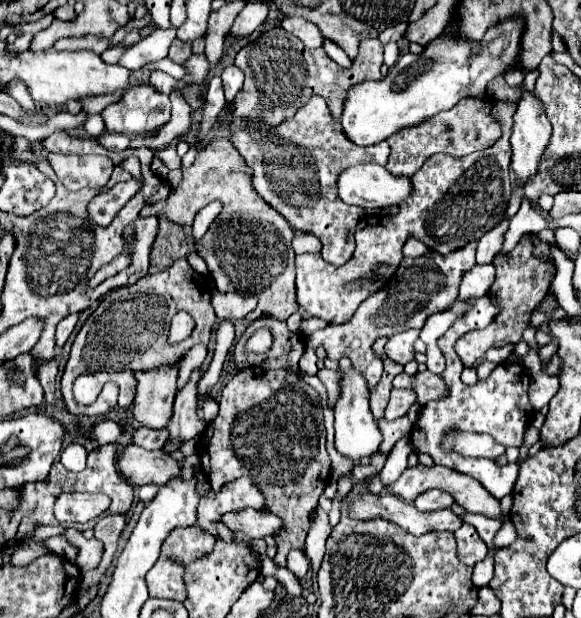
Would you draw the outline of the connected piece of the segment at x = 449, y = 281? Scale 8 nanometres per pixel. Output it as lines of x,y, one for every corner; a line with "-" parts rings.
466,244
464,248
440,256
438,252
428,250
418,258
404,258
394,278
380,290
372,292
358,308
358,312
346,324
328,324
324,330
316,330
308,336
308,346
324,346
326,358
350,358
354,368
362,370
368,386
376,386
382,376
382,362
374,356
372,344
380,336
394,336
410,328
422,328
426,318
440,312
452,300
458,298
458,286
462,274
476,264
476,244

